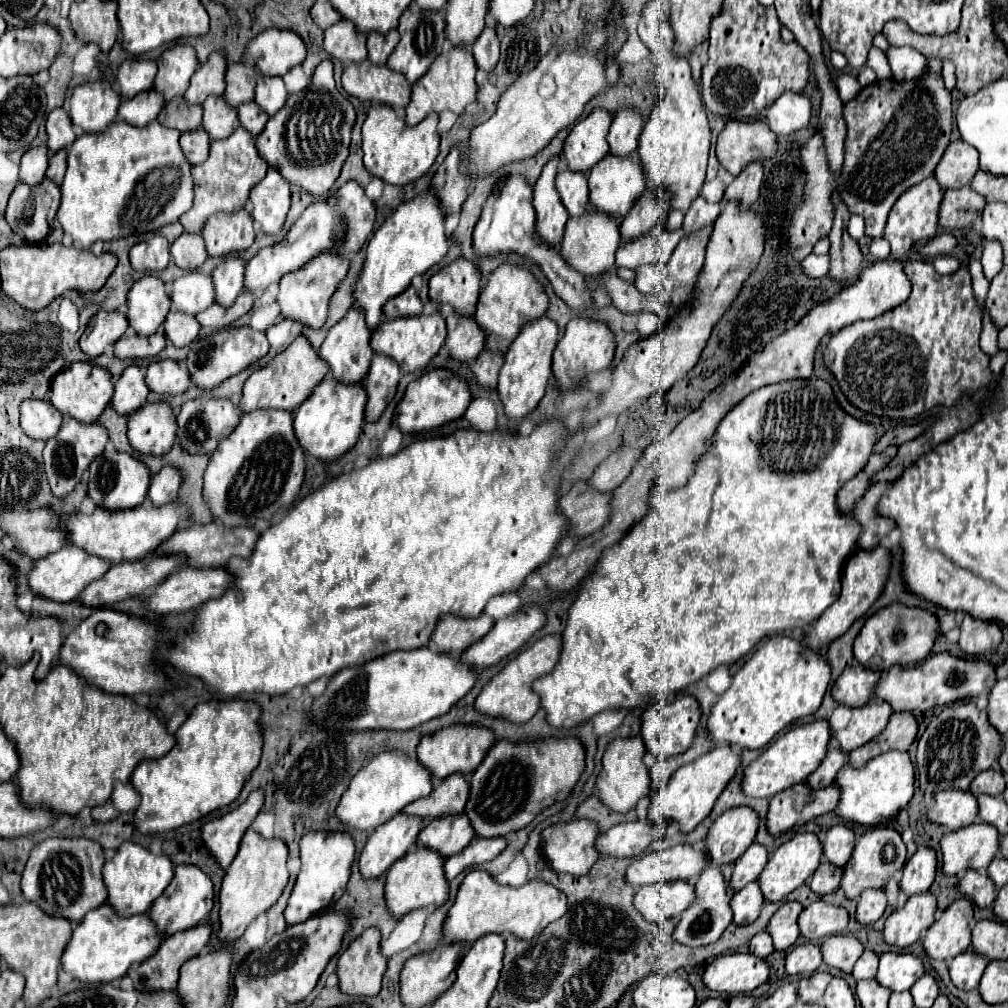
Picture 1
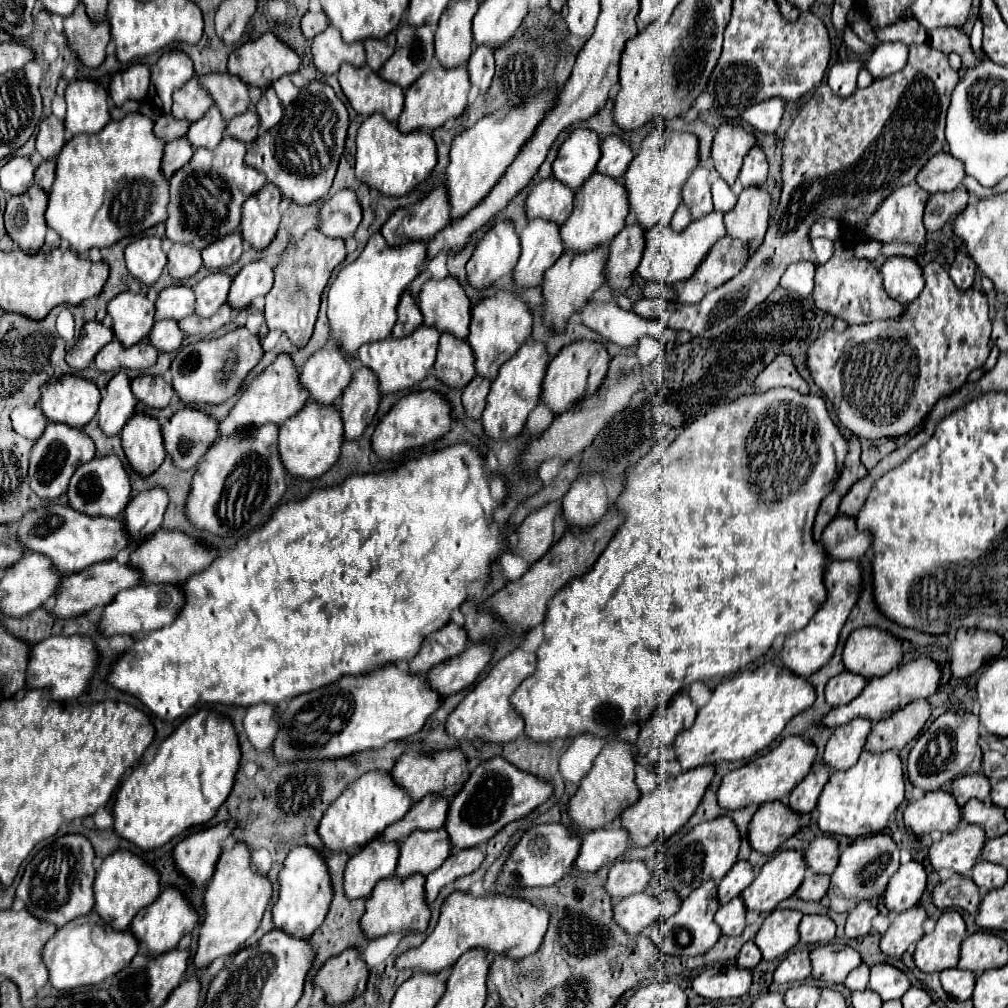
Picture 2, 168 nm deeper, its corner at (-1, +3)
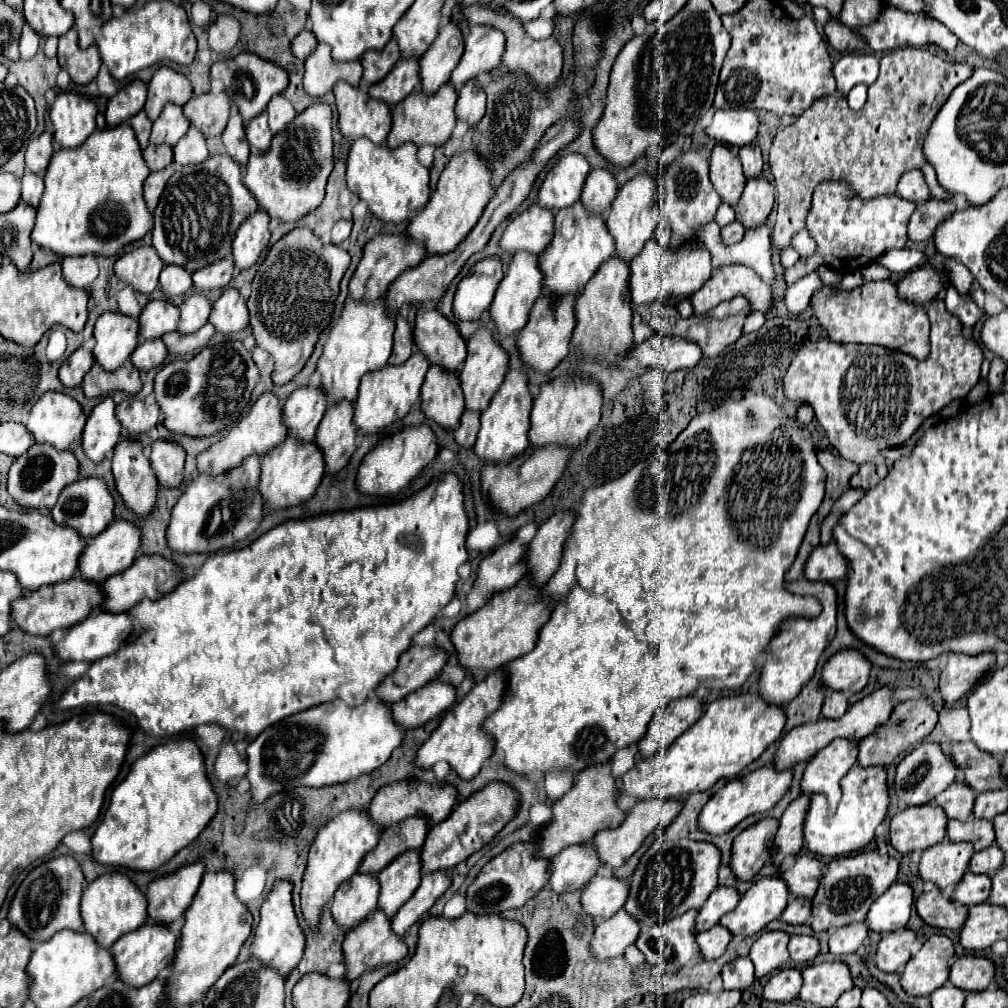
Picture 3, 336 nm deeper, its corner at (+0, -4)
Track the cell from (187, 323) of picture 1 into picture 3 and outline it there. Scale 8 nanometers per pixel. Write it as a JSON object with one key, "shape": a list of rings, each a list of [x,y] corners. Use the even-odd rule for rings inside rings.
{"shape":[[[156,338],[154,342],[142,342],[132,352],[132,364],[142,372],[164,364],[166,358],[168,358],[168,350],[166,350],[166,344],[162,342],[162,338]]]}

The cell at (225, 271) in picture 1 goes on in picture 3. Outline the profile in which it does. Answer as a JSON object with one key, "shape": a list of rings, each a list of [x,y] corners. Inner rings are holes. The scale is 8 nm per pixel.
{"shape":[[[194,292],[186,298],[186,302],[180,304],[180,324],[178,324],[178,332],[182,334],[192,334],[196,330],[200,330],[208,318],[210,318],[210,310],[212,310],[212,302],[200,294],[200,292]]]}

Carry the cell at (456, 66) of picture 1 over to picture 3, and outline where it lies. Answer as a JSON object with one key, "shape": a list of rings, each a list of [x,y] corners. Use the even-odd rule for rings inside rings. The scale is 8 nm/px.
{"shape":[[[444,84],[436,94],[424,94],[424,92],[414,92],[410,94],[410,98],[404,98],[402,102],[398,102],[398,106],[394,106],[394,120],[392,120],[392,130],[388,134],[388,146],[390,148],[398,148],[406,142],[414,142],[416,146],[424,146],[424,144],[434,144],[434,146],[442,146],[454,126],[456,126],[456,114],[454,114],[454,106],[458,100],[458,92],[454,92],[454,86]]]}

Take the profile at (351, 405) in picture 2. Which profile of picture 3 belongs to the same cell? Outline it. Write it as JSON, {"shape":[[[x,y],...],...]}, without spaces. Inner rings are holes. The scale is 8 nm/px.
{"shape":[[[338,402],[338,406],[328,406],[320,428],[316,432],[316,442],[324,450],[326,472],[342,470],[356,450],[358,430],[354,430],[354,406],[350,402]]]}

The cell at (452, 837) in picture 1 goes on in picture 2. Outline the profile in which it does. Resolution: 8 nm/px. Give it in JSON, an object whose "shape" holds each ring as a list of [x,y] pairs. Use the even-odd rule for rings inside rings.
{"shape":[[[413,831],[399,845],[399,861],[395,877],[407,879],[411,875],[429,875],[447,859],[451,851],[447,831]]]}

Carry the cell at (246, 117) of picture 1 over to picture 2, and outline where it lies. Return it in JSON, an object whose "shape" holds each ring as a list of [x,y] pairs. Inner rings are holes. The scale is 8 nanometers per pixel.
{"shape":[[[245,111],[243,115],[237,115],[235,119],[227,121],[225,135],[239,139],[243,143],[253,143],[257,137],[257,129],[259,129],[259,119],[255,119],[255,113]]]}

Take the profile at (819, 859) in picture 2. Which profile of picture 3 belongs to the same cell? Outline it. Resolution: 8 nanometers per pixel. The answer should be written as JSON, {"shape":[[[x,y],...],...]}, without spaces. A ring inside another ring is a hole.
{"shape":[[[802,854],[796,858],[792,868],[782,872],[782,878],[794,896],[814,898],[822,878],[822,862],[812,854]]]}

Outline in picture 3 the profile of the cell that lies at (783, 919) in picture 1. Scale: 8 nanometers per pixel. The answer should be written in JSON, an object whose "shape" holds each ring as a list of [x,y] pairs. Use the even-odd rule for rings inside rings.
{"shape":[[[770,930],[770,932],[764,932],[752,944],[750,958],[756,968],[756,978],[776,972],[790,960],[788,940],[790,940],[790,934],[786,934],[784,930]]]}

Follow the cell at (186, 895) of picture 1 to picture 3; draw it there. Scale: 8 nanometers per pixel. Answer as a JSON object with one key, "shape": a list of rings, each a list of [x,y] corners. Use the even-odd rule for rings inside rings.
{"shape":[[[146,920],[138,930],[124,934],[114,946],[112,946],[112,956],[116,960],[116,968],[120,978],[128,986],[144,986],[150,984],[164,966],[168,966],[174,960],[176,954],[176,936],[170,932],[168,926],[158,926],[158,922]]]}

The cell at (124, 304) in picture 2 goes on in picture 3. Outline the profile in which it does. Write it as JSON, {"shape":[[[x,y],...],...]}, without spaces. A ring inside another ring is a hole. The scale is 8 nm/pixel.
{"shape":[[[106,312],[96,320],[94,358],[104,370],[120,368],[138,346],[138,320],[120,312]]]}

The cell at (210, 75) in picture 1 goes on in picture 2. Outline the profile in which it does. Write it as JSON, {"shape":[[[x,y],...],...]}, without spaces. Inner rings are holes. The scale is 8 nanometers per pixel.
{"shape":[[[197,75],[179,91],[173,95],[173,109],[171,115],[175,119],[185,119],[189,123],[197,121],[205,111],[211,107],[211,97],[199,87]]]}

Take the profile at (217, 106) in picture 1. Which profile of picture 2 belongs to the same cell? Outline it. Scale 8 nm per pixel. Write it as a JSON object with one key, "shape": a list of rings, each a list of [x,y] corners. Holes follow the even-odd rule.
{"shape":[[[211,107],[207,111],[207,115],[203,115],[199,121],[191,123],[185,137],[191,143],[191,147],[199,149],[213,149],[219,145],[219,141],[223,139],[223,131],[225,131],[225,121],[221,119],[219,111],[215,111],[215,107]]]}

